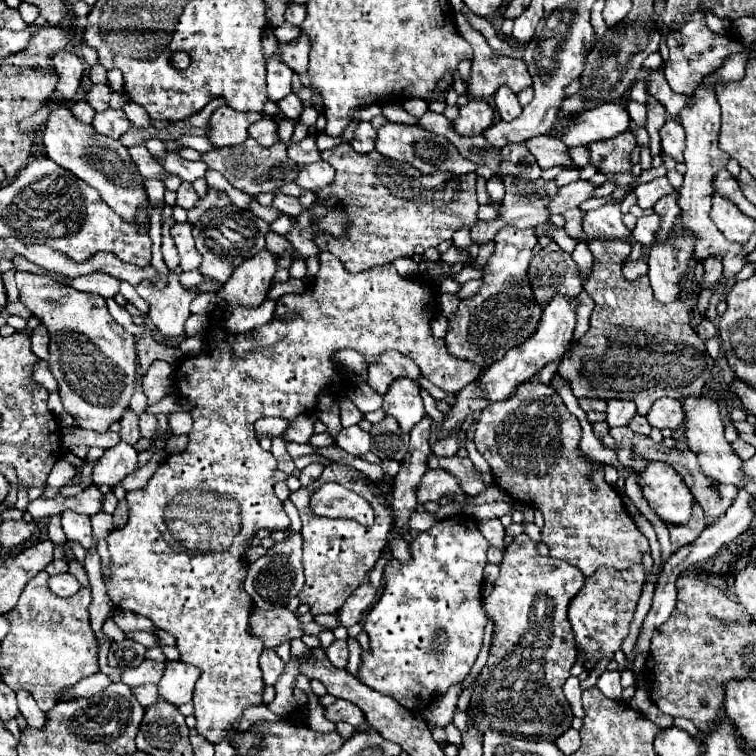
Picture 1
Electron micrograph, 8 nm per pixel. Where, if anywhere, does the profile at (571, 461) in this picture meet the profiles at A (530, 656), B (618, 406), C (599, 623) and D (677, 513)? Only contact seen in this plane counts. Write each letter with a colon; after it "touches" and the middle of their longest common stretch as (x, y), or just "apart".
A: touches (569, 564)
B: apart
C: touches (613, 569)
D: apart

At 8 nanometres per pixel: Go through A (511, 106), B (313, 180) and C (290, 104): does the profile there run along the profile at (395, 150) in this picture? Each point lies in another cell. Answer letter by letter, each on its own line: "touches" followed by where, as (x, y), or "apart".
A: apart
B: apart
C: apart

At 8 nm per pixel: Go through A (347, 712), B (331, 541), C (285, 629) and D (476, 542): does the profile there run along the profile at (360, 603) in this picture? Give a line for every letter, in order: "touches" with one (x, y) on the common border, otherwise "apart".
A: apart
B: touches (360, 583)
C: apart
D: touches (383, 570)

